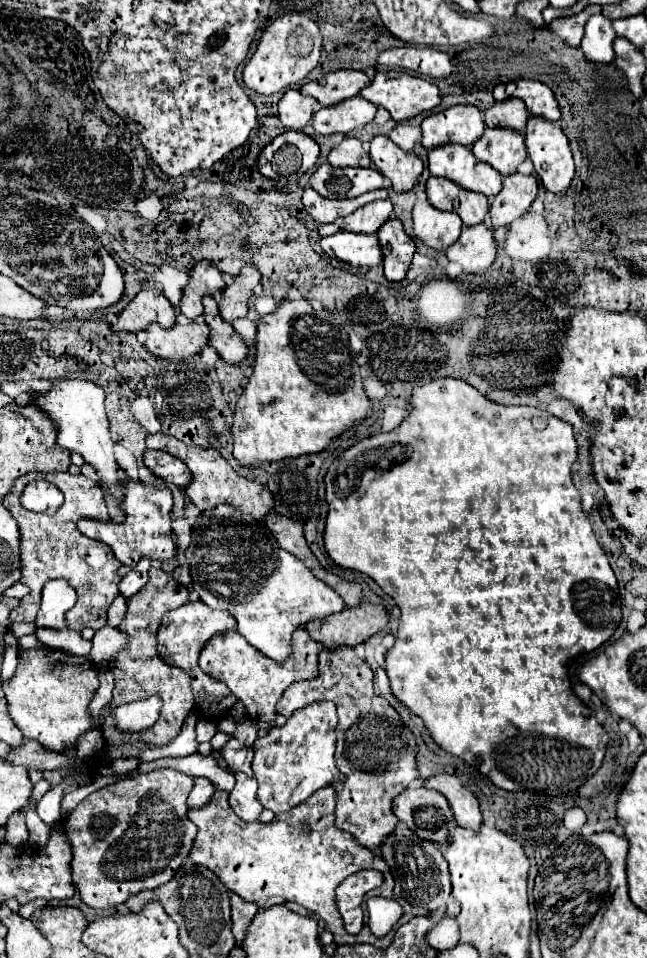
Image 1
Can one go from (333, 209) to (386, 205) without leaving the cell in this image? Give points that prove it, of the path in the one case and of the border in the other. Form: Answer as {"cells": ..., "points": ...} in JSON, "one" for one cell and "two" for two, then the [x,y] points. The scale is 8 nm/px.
{"cells":"two","points":[[319,224],[331,224],[341,217],[349,216],[352,212],[359,210],[370,202],[374,202],[374,200],[389,199]]}

